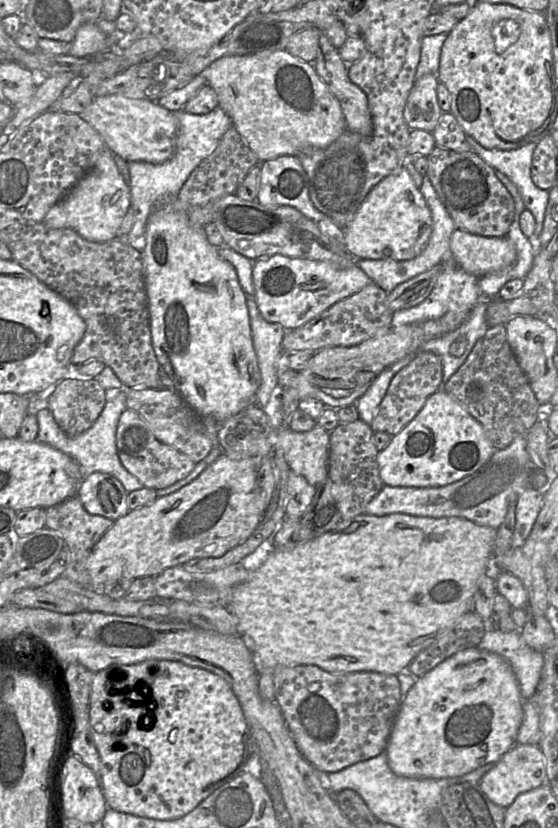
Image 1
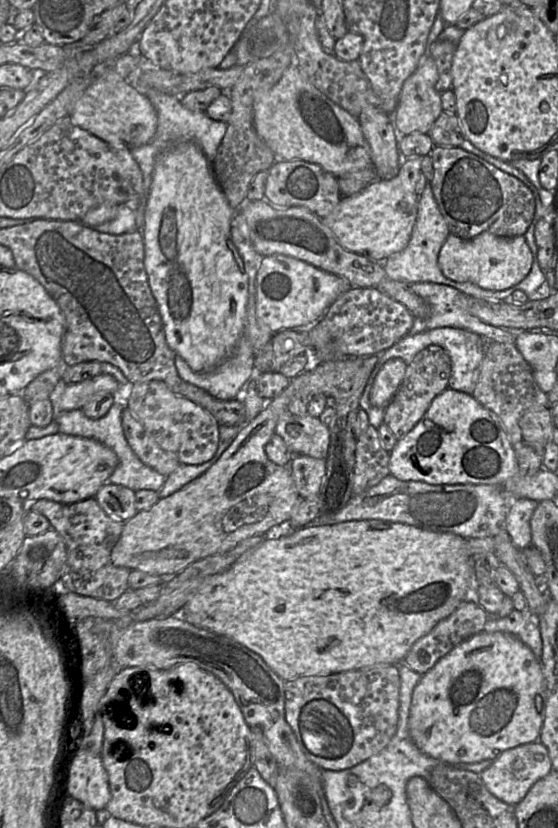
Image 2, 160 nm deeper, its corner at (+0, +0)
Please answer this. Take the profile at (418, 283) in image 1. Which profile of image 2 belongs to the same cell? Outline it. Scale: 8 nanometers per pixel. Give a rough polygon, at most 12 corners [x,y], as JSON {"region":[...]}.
{"region":[[524,236],[446,238],[443,274],[506,290],[530,272]]}

